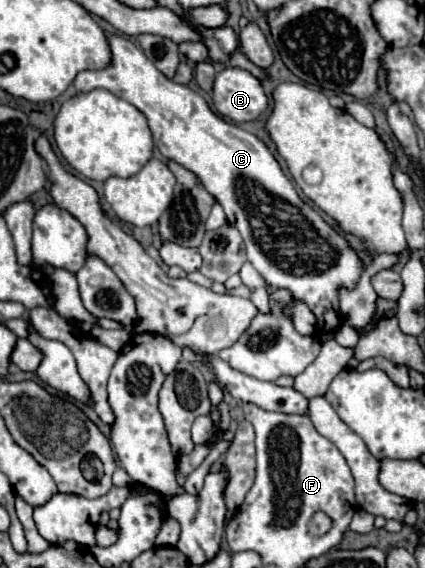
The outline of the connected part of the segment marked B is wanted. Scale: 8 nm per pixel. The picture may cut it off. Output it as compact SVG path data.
M226 67L216 75L212 101L218 114L231 123L254 121L268 105L262 83L238 67Z

